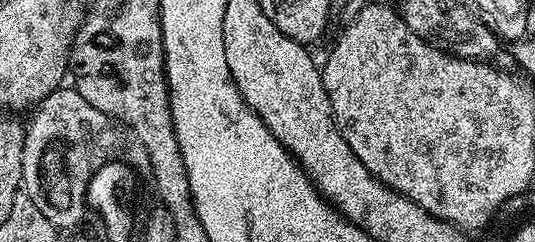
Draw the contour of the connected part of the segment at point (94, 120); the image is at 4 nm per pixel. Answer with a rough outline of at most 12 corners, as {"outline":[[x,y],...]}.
{"outline":[[60,86],[25,125],[22,172],[153,177],[140,138]]}

